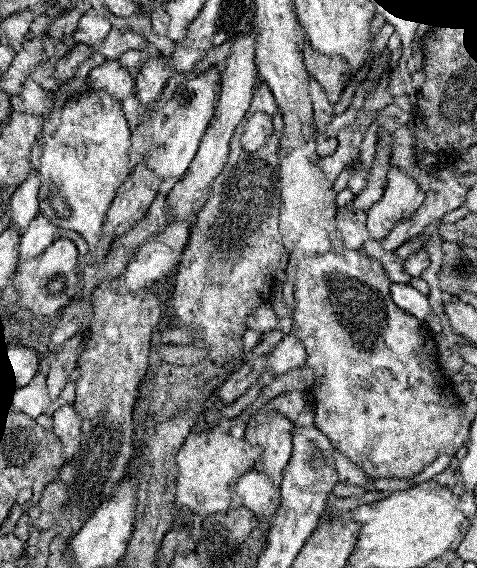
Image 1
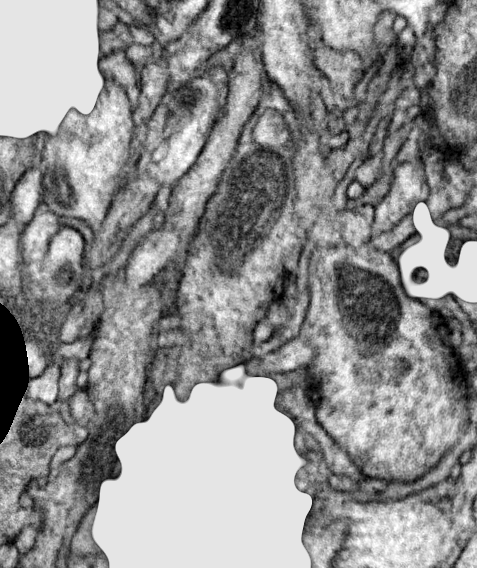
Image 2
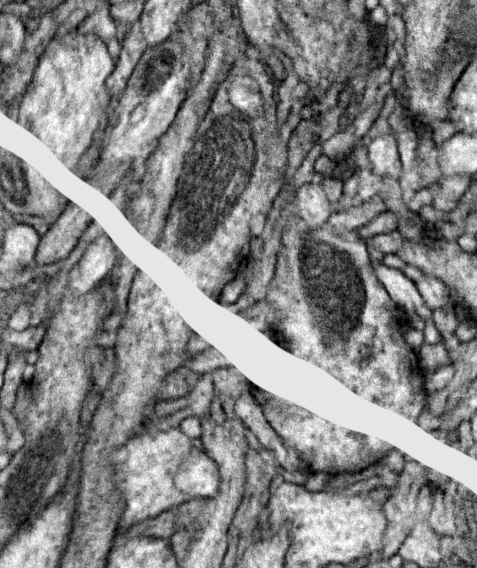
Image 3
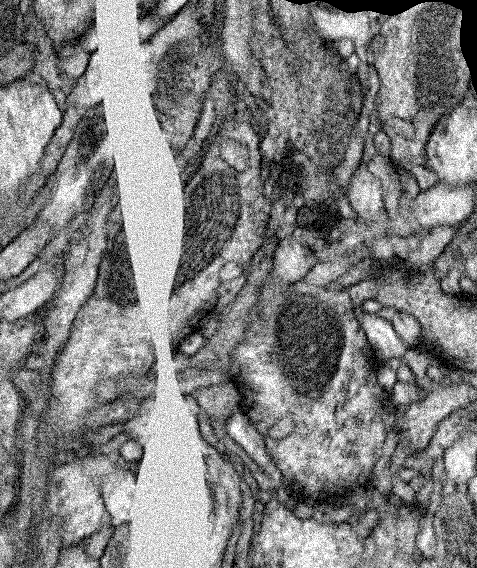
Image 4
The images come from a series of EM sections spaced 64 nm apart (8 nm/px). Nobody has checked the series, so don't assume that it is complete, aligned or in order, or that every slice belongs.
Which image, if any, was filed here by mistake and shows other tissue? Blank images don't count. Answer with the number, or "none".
none

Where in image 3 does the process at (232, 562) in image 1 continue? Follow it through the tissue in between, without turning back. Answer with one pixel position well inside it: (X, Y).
(188, 511)

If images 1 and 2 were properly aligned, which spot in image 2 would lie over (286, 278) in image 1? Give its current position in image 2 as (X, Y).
(299, 271)

